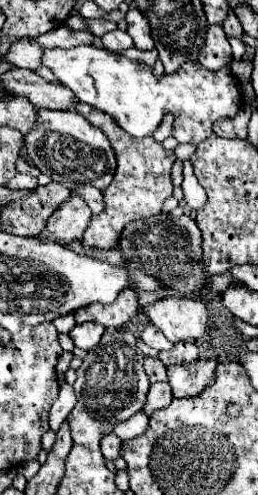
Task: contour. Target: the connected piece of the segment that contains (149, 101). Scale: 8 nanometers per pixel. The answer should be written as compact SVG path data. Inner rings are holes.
M95 45L47 49L43 53L43 65L47 65L63 85L73 89L79 101L109 115L131 137L153 135L165 113L171 113L173 137L179 143L197 145L213 135L211 127L217 119L231 119L241 109L241 91L229 67L223 67L221 71L209 71L199 63L189 61L171 75L155 77L149 65L109 53Z

